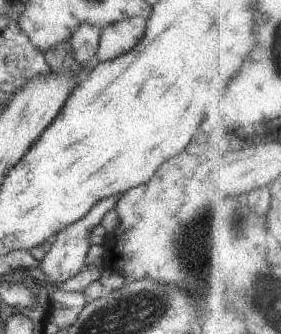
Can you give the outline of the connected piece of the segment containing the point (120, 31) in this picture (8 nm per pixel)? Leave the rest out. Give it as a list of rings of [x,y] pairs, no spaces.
[[[140,16],[107,25],[101,31],[96,59],[105,62],[130,51],[142,39],[146,26],[147,19]]]

